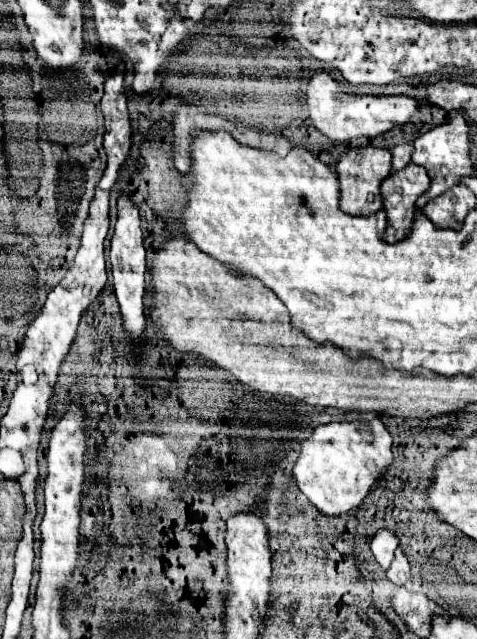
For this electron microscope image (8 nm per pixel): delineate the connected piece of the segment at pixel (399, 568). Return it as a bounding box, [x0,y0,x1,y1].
[387,549,411,587]

